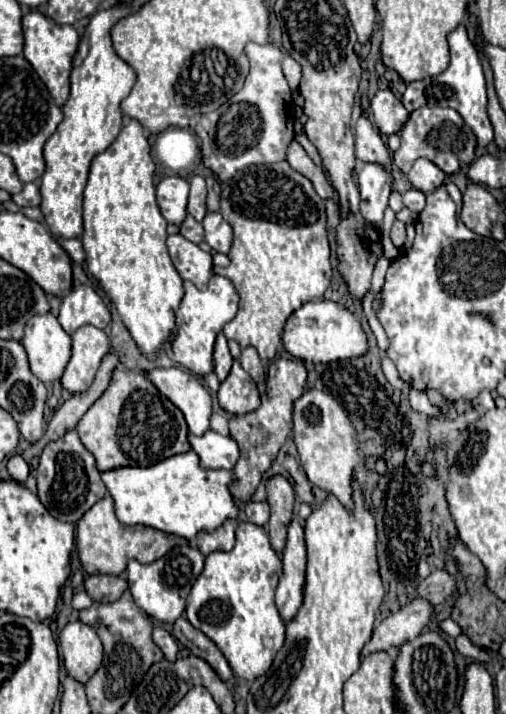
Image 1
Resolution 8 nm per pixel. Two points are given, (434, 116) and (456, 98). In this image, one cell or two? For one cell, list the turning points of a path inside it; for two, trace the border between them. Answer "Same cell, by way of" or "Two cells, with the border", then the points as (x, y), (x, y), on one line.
Two cells, with the border (410, 112), (425, 106), (445, 108), (448, 106), (455, 109), (476, 136), (477, 146)

